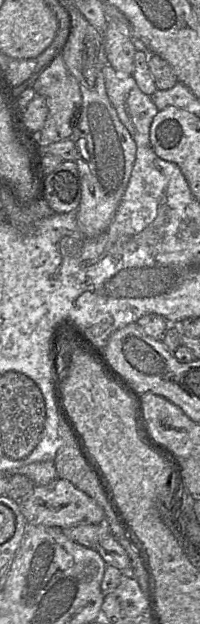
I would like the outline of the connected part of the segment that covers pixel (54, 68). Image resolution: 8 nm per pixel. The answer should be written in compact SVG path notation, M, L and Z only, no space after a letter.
M61 54L57 55L40 73L33 84L33 89L36 94L46 99L48 107L48 115L43 128L40 132L34 133L38 136L41 144L48 145L50 143L69 139L73 134L73 122L75 121L75 117L77 117L78 120L80 115L82 95L80 83L65 65Z

